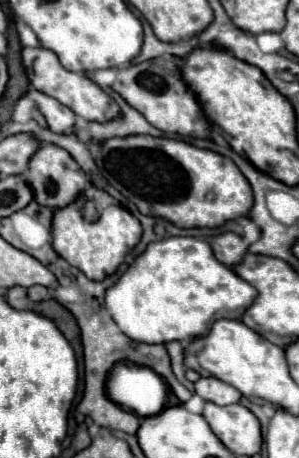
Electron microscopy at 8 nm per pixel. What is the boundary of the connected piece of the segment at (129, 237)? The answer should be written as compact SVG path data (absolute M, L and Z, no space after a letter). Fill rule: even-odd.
M90 185L86 187L76 201L62 209L54 209L52 217L52 249L66 259L70 265L78 267L88 279L102 281L106 275L112 275L118 265L124 261L124 255L140 241L142 227L140 221L124 209L116 199L112 199L106 191ZM86 199L94 199L100 211L100 219L96 223L88 223L82 219L80 209Z

